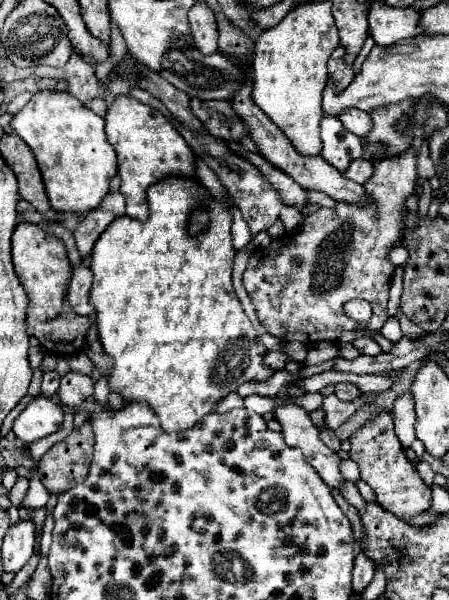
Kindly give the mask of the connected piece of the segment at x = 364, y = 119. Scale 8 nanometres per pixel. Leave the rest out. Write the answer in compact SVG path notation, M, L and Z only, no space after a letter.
M347 108L347 110L339 116L339 120L343 122L343 126L345 126L349 132L353 132L353 134L359 136L359 138L369 136L369 132L373 130L373 120L371 120L371 116L369 116L367 112L361 112L359 108Z

